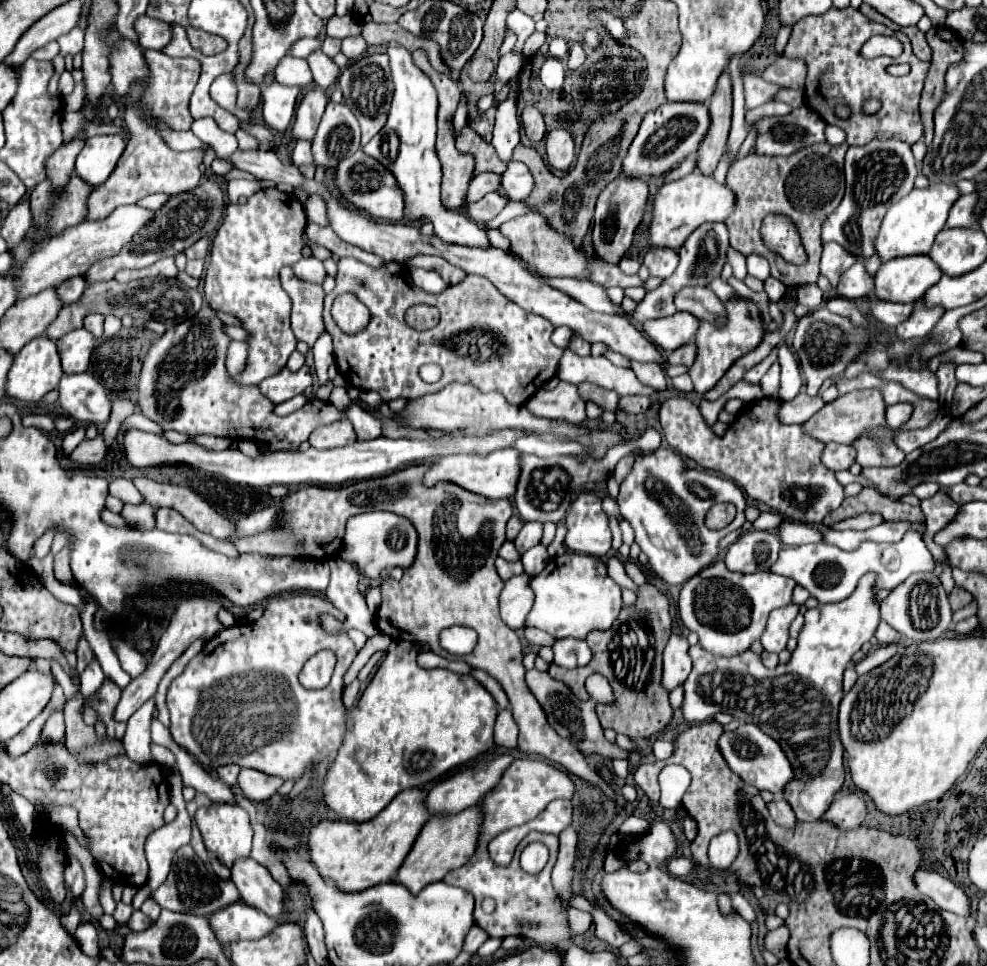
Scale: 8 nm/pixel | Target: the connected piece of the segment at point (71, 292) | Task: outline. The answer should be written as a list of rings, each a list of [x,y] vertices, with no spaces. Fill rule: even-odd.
[[[73,277],[73,279],[67,279],[63,285],[59,285],[57,293],[59,293],[59,301],[63,301],[63,307],[79,301],[85,287],[87,287],[87,283],[83,277]]]

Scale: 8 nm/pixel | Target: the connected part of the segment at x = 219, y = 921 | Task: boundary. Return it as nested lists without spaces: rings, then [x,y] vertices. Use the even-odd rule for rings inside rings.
[[[237,901],[235,905],[213,913],[209,917],[209,925],[221,945],[241,939],[259,939],[277,927],[273,919],[263,915],[259,909],[245,905],[243,901]]]

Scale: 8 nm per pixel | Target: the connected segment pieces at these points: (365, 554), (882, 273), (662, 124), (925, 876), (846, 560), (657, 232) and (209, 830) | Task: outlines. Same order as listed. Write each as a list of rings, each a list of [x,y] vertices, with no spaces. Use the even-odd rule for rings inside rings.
[[[373,511],[349,519],[339,557],[355,565],[359,573],[363,573],[365,577],[377,579],[383,569],[411,567],[411,561],[415,561],[415,553],[417,553],[417,533],[411,521],[407,521],[407,517],[399,517],[397,513]]]
[[[927,255],[891,259],[875,273],[875,299],[915,303],[939,277],[937,265]]]
[[[665,103],[659,109],[645,115],[637,137],[633,139],[627,157],[623,159],[621,173],[625,177],[649,179],[661,177],[673,169],[677,169],[691,153],[697,151],[709,127],[709,111],[707,105],[697,103]]]
[[[917,869],[915,871],[915,887],[919,889],[919,893],[933,899],[941,909],[947,909],[947,911],[953,911],[957,915],[971,919],[969,897],[953,881],[941,877],[939,873],[929,871],[929,869]]]
[[[907,531],[901,541],[883,545],[883,543],[869,543],[863,541],[859,549],[855,551],[843,551],[835,545],[819,543],[819,545],[799,545],[799,547],[783,547],[779,551],[779,559],[775,565],[771,565],[771,571],[795,579],[799,585],[803,585],[811,597],[815,597],[819,603],[837,603],[843,601],[855,591],[857,581],[865,573],[875,573],[875,591],[881,589],[895,589],[899,583],[903,583],[911,573],[917,571],[933,571],[935,559],[929,553],[925,541],[921,539],[921,533]]]
[[[689,173],[677,181],[663,183],[653,199],[653,217],[649,223],[649,243],[655,247],[679,249],[691,231],[695,231],[701,223],[725,221],[735,209],[735,195],[719,185],[713,177],[705,177],[699,173]]]
[[[211,805],[201,807],[195,815],[203,843],[209,853],[213,853],[223,865],[231,867],[237,859],[245,859],[251,855],[251,839],[253,839],[253,827],[249,821],[249,815],[233,805]]]

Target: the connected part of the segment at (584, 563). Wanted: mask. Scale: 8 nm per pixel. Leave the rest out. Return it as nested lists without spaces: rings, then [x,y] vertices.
[[[567,551],[549,559],[547,567],[531,579],[531,589],[535,591],[535,603],[525,625],[543,629],[557,639],[585,639],[591,631],[609,629],[619,609],[623,609],[621,587],[607,575],[607,565],[597,557],[583,557],[581,553]]]

